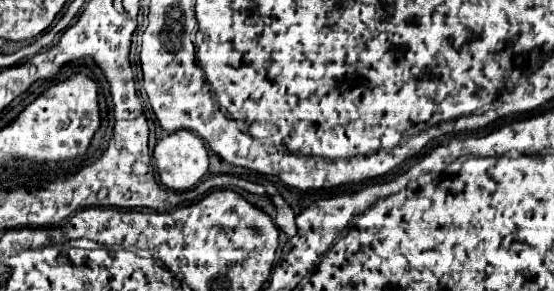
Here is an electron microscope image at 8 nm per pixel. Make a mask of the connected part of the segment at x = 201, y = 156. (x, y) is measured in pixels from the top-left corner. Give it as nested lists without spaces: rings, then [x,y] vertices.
[[[175,131],[163,137],[153,151],[159,179],[167,189],[193,189],[209,169],[205,141],[189,131]]]

